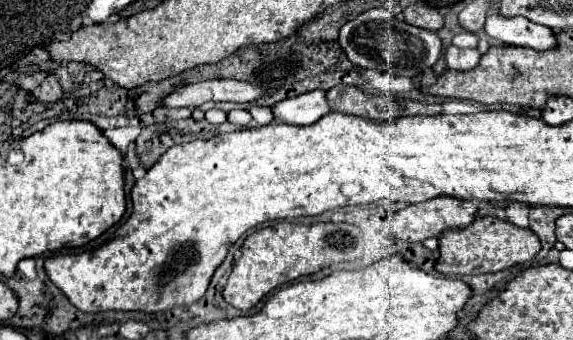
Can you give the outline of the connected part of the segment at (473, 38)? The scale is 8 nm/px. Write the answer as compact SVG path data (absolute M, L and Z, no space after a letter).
M456 34L452 44L458 46L458 48L476 48L478 36L476 34Z

